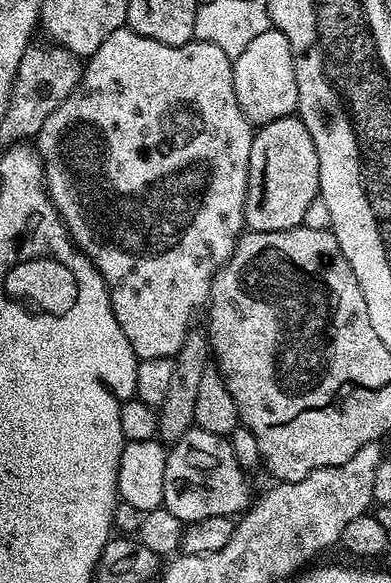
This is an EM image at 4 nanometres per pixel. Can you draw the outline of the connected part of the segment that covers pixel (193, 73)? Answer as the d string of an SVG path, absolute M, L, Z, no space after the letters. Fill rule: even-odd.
M122 27L111 33L106 43L102 43L102 47L98 47L98 51L87 58L76 89L59 105L54 115L46 119L46 123L34 138L35 148L44 162L44 184L52 206L60 212L64 226L68 229L68 236L76 242L76 248L88 256L89 261L103 277L104 284L108 286L108 296L112 298L112 314L116 316L116 322L122 327L140 361L175 358L188 330L193 328L192 316L209 304L214 278L232 258L232 251L245 228L244 200L248 190L248 164L254 126L238 107L238 99L234 95L232 63L233 58L228 57L222 47L209 41L193 39L186 45L167 45L154 39L146 39L133 33L131 29ZM64 137L100 137L100 141L104 141L104 153L96 153L96 149L88 145L88 149L84 149L88 157L76 157L76 161L80 161L80 169L88 169L88 165L92 165L92 169L100 169L100 165L108 165L108 209L92 209L92 205L100 205L100 201L84 201L84 197L76 197L76 189L84 189L84 185L88 185L92 177L84 177L84 173L80 173L80 177L76 177L76 185L68 181L68 161L60 161L60 157L56 157L56 145L80 145L80 141L64 141ZM100 221L108 221L108 229L104 229L104 233L100 233Z

